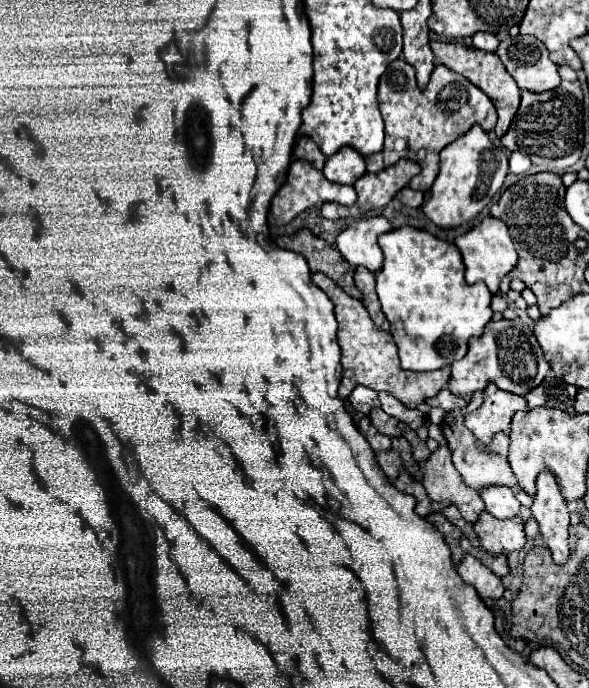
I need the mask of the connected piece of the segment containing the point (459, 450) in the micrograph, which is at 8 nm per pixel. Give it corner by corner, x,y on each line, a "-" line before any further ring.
475,393
471,403
463,409
453,409
449,411
445,417
443,417
443,423
441,423
441,429
443,429
443,435
447,439
447,445
453,453
453,463
455,467
459,469
463,481
473,487
473,489
483,489
483,487
489,487
489,485
507,485
507,487
517,487
517,479
509,467
509,461
503,453
489,453
487,447
483,449
483,445
475,439
475,435
463,425
463,417
469,413
469,411
475,411
483,401
483,395
481,393

